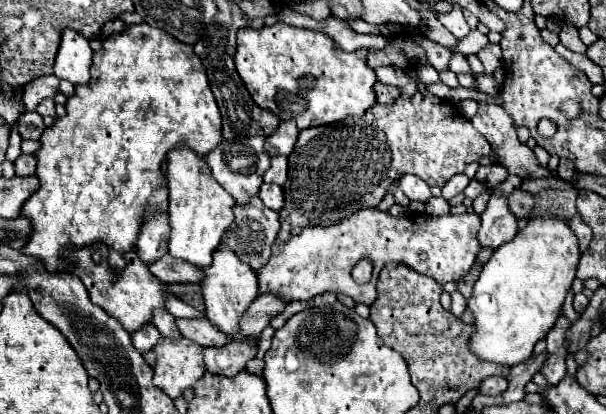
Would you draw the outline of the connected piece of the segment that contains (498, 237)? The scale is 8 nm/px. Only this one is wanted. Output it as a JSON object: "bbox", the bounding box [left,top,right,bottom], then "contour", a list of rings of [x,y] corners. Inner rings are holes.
{"bbox":[478,193,518,249],"contour":[[[492,193],[488,207],[482,217],[482,227],[478,231],[480,249],[498,249],[502,243],[508,243],[518,233],[516,217],[510,213],[506,197],[498,197]]]}

